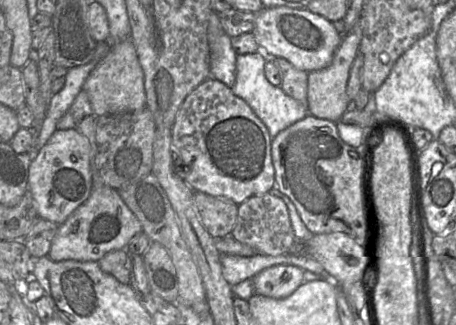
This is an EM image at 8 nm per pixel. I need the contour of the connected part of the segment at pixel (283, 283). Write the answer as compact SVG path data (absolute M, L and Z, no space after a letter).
M275 265L253 277L255 293L274 299L293 294L304 282L304 270L294 265Z

